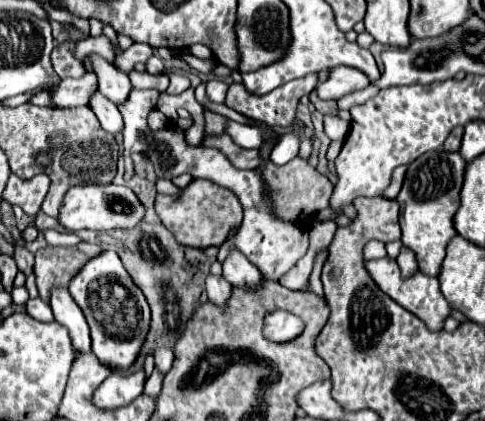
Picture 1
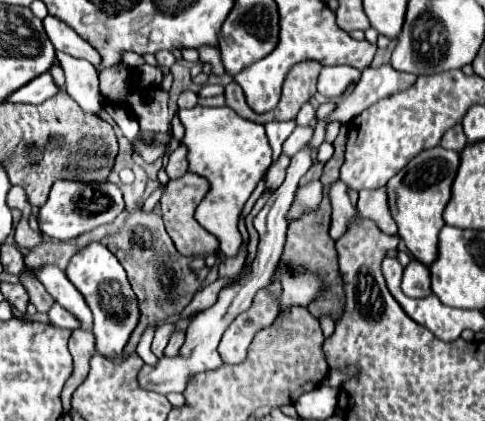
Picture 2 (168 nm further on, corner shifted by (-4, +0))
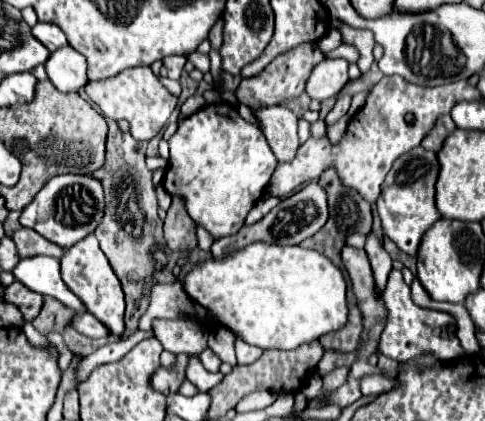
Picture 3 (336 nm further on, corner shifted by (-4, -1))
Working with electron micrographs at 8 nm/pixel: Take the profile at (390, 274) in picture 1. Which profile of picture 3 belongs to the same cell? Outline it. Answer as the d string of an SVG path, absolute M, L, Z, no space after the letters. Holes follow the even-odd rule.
M392 270L388 276L388 284L384 288L384 302L390 312L388 326L384 328L380 336L380 352L388 358L394 358L398 362L406 362L422 352L432 352L440 360L456 360L458 356L464 356L464 348L460 346L460 340L456 336L456 318L450 312L440 310L428 310L420 308L410 298L410 288L402 278L400 270Z

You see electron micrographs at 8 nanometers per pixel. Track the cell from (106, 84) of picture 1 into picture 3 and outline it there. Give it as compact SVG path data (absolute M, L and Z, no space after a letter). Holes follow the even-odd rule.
M38 22L34 28L34 38L38 38L50 52L54 52L56 48L62 48L68 44L64 32L56 26L56 24L48 24L48 22Z

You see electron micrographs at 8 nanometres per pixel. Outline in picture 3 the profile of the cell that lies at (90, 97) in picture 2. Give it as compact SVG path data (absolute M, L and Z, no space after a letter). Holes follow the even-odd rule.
M70 46L58 48L50 54L50 60L46 62L46 72L50 82L60 92L78 92L88 82L86 58Z

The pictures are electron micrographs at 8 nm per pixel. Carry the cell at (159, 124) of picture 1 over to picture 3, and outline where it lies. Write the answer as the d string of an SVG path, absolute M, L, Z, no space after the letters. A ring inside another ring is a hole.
M136 66L136 68L126 68L124 72L112 76L112 78L102 78L86 84L86 94L90 100L94 100L100 110L104 112L106 118L112 120L128 120L130 122L130 132L134 140L152 140L168 122L172 110L178 104L178 98L160 84L160 80L152 74L148 66Z

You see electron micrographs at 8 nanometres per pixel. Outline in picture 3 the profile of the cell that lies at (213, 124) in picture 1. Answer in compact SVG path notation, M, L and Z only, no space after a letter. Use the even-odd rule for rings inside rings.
M214 102L192 116L178 120L178 130L168 144L170 162L164 176L164 188L186 200L190 218L206 228L212 238L224 238L238 232L278 166L266 136L254 124L246 122L236 106Z

